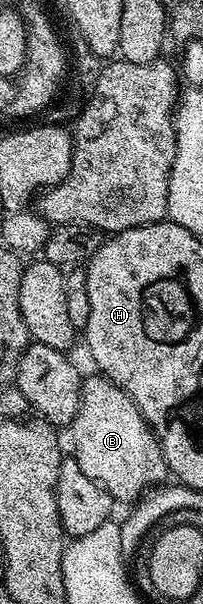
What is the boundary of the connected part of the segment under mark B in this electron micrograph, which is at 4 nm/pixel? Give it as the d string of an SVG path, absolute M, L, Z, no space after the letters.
M100 374L92 375L84 377L81 386L81 405L71 425L71 431L73 431L72 459L79 462L79 467L83 469L83 474L87 474L87 478L91 478L99 486L106 488L114 501L136 502L150 488L166 483L170 475L169 467L165 464L155 434L149 429L149 423L141 416L132 398L107 377Z

